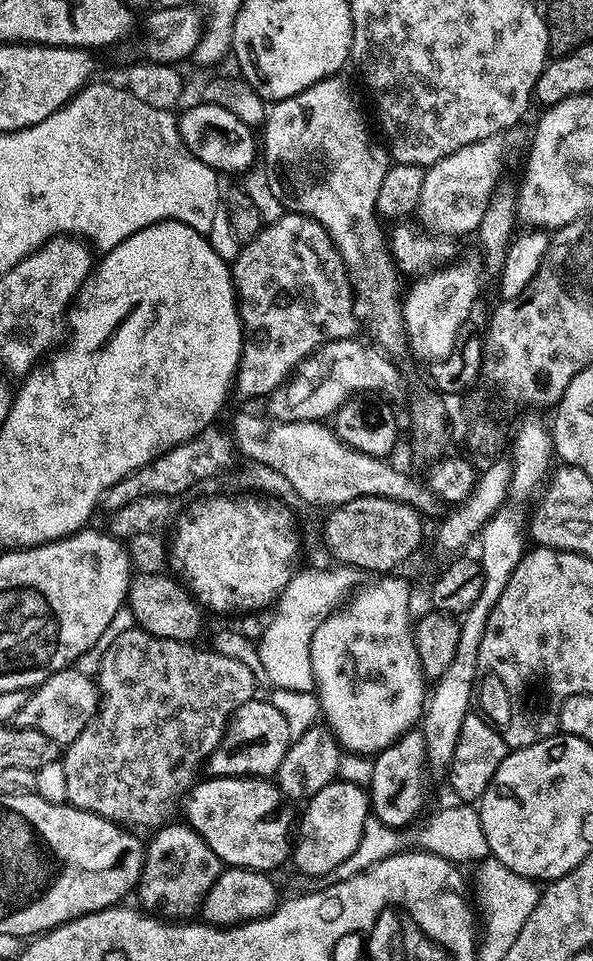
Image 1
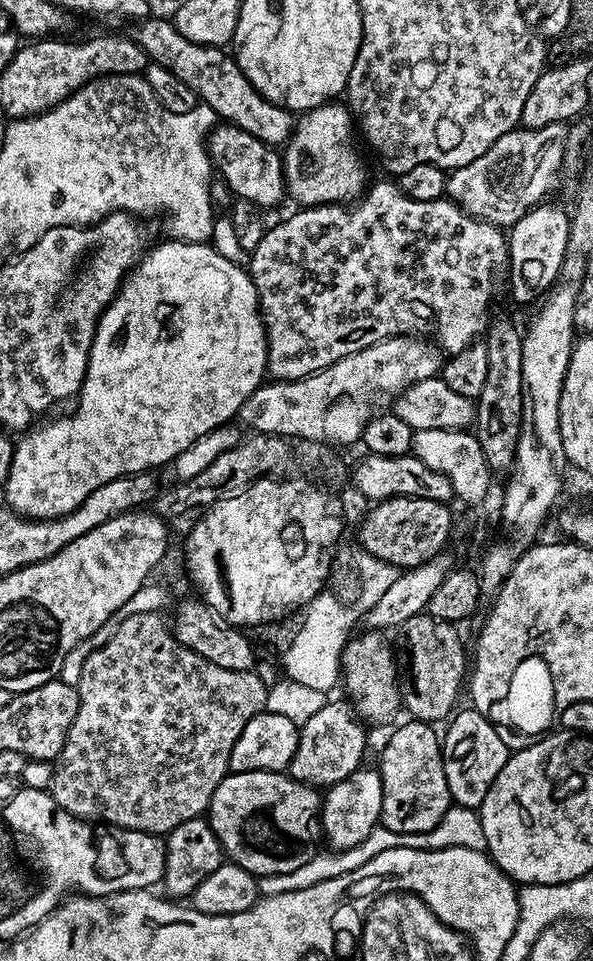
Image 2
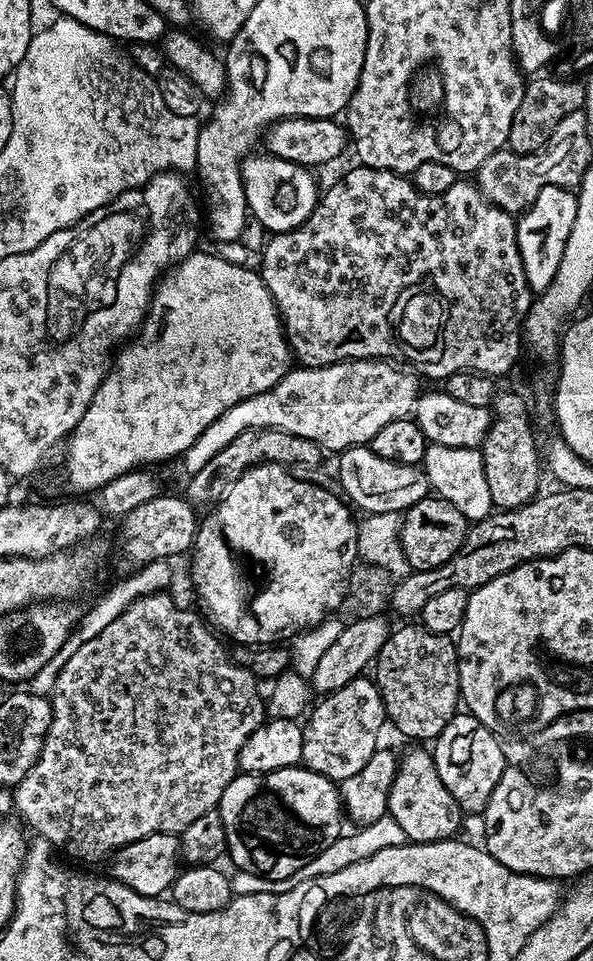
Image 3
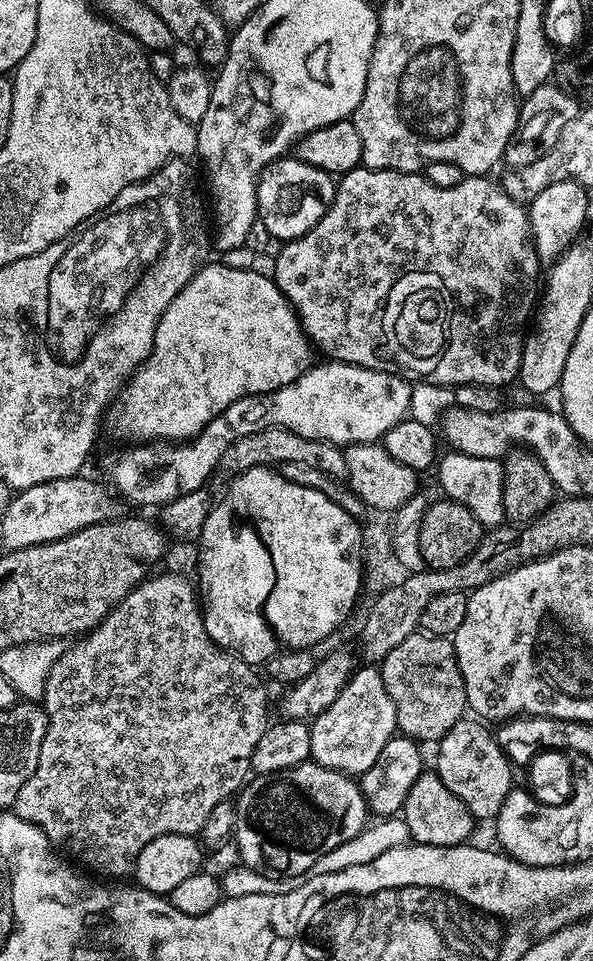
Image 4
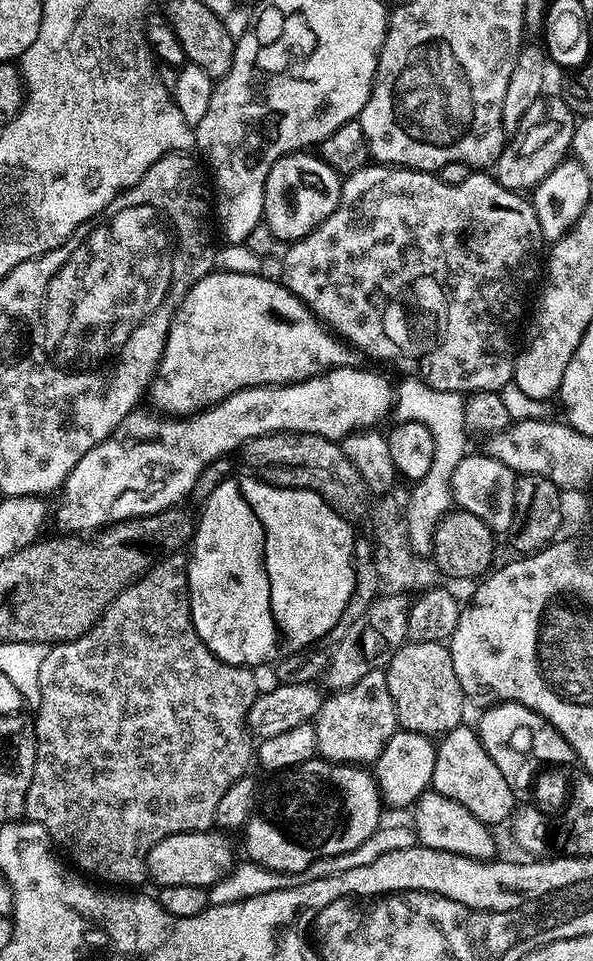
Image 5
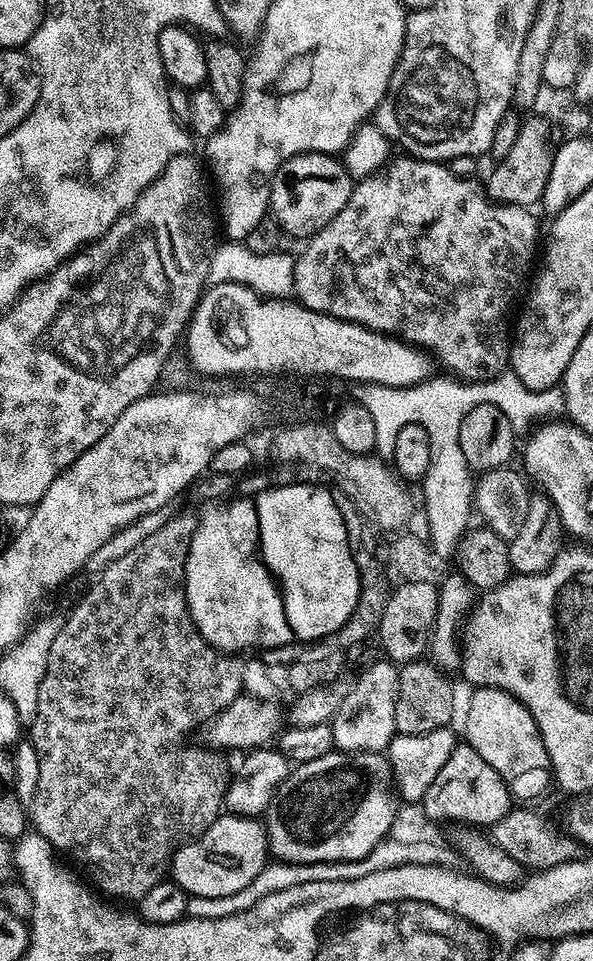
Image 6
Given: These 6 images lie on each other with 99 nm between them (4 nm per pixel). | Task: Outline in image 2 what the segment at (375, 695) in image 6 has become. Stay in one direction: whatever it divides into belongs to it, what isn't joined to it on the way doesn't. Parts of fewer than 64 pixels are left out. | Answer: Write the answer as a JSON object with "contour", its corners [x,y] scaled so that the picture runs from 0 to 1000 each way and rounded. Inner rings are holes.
{"contour":[[[578,727],[565,728],[546,733],[543,739],[530,743],[530,747],[504,754],[503,776],[489,796],[492,811],[528,818],[551,818],[577,814],[577,810],[597,805],[609,798],[607,790],[612,789],[614,777],[621,774],[614,767],[616,754],[600,744],[592,732]]]}

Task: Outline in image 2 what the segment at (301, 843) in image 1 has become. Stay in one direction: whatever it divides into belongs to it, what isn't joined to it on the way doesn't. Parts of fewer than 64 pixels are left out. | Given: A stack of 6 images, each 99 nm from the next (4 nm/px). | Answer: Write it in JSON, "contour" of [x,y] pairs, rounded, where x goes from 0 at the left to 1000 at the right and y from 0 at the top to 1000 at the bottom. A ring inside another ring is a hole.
{"contour":[[[632,798],[617,799],[577,810],[577,814],[551,817],[545,825],[540,839],[540,865],[545,877],[562,887],[590,884],[604,880],[604,876],[616,874],[641,857],[644,812]]]}

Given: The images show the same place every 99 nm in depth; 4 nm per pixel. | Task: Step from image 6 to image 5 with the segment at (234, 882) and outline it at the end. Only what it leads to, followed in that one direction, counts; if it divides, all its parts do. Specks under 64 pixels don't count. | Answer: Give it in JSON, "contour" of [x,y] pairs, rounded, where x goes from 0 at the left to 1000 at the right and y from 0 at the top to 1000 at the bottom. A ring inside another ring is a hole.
{"contour":[[[371,864],[349,866],[309,866],[273,872],[266,880],[250,887],[250,911],[255,919],[280,922],[334,922],[352,925],[358,921],[398,903],[398,882],[391,879],[390,869]]]}

